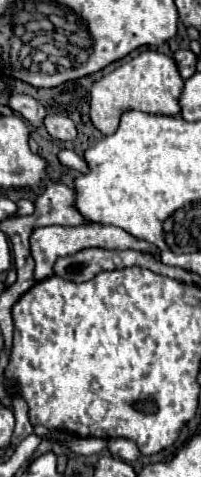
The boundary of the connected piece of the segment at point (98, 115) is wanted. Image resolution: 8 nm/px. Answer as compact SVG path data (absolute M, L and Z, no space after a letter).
M146 49L138 57L122 63L102 79L98 79L90 89L90 119L96 129L110 135L118 129L118 121L124 111L142 111L152 115L178 115L178 97L182 91L182 77L178 73L176 61L160 51Z

